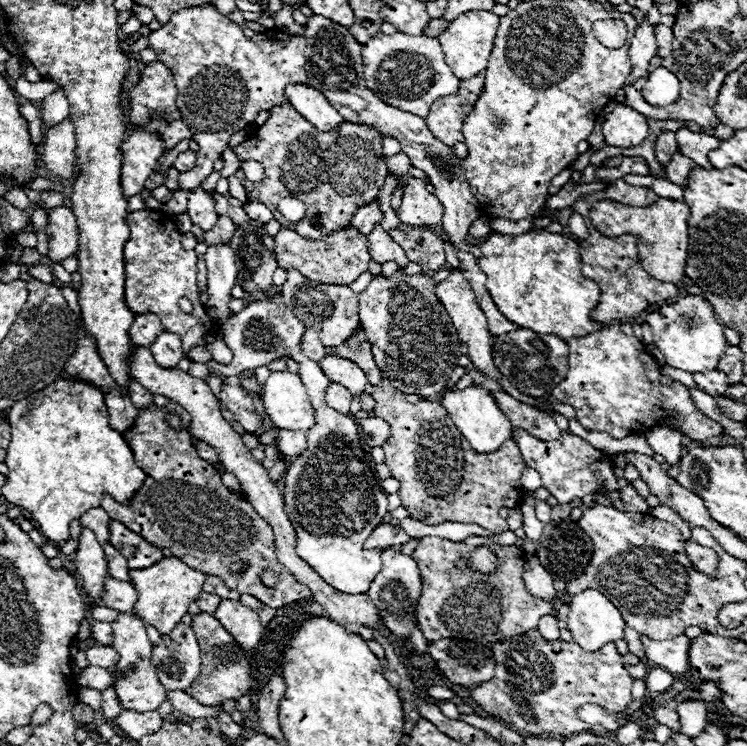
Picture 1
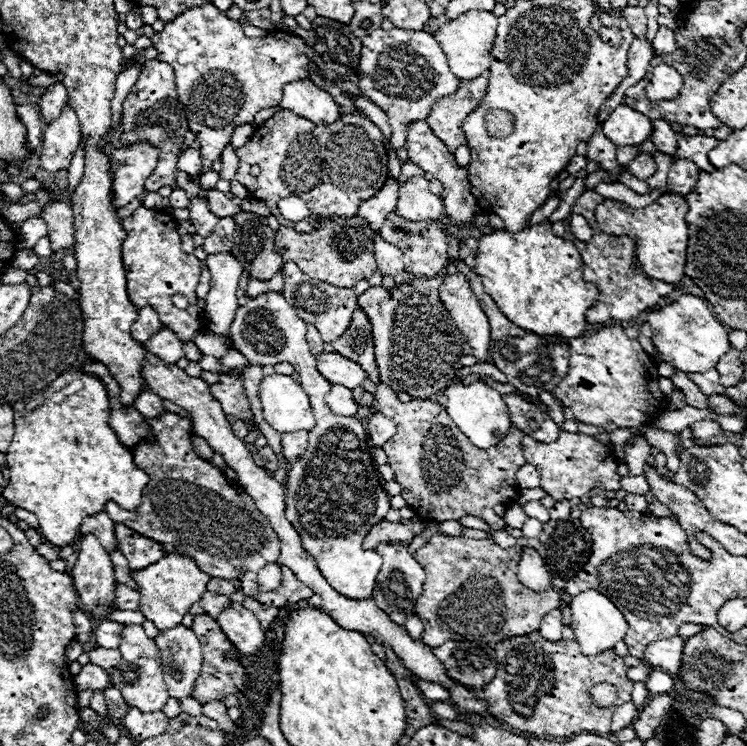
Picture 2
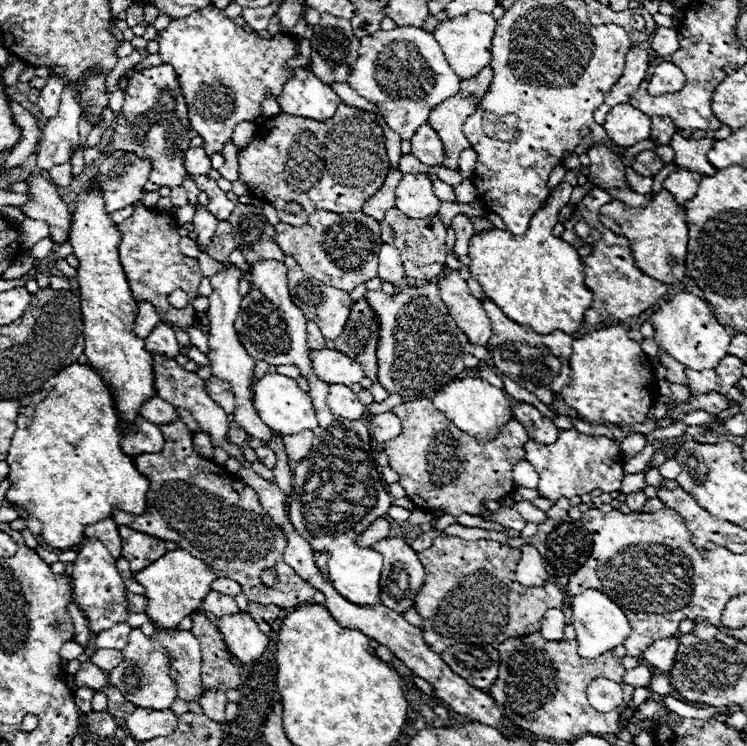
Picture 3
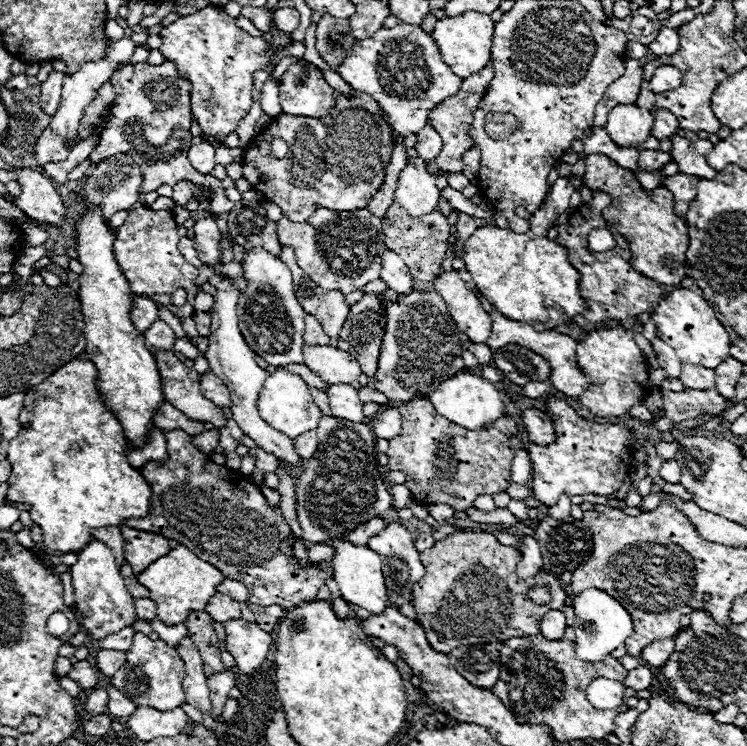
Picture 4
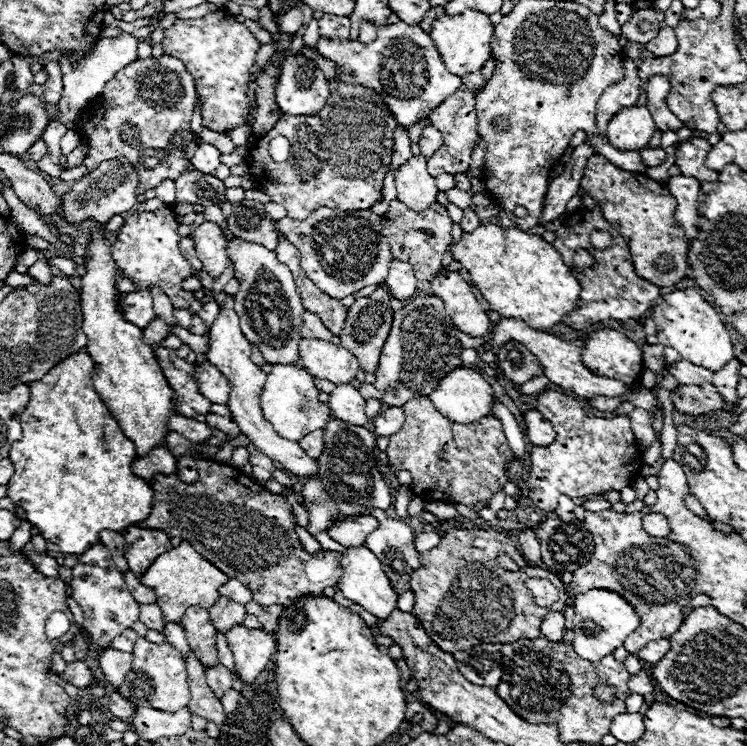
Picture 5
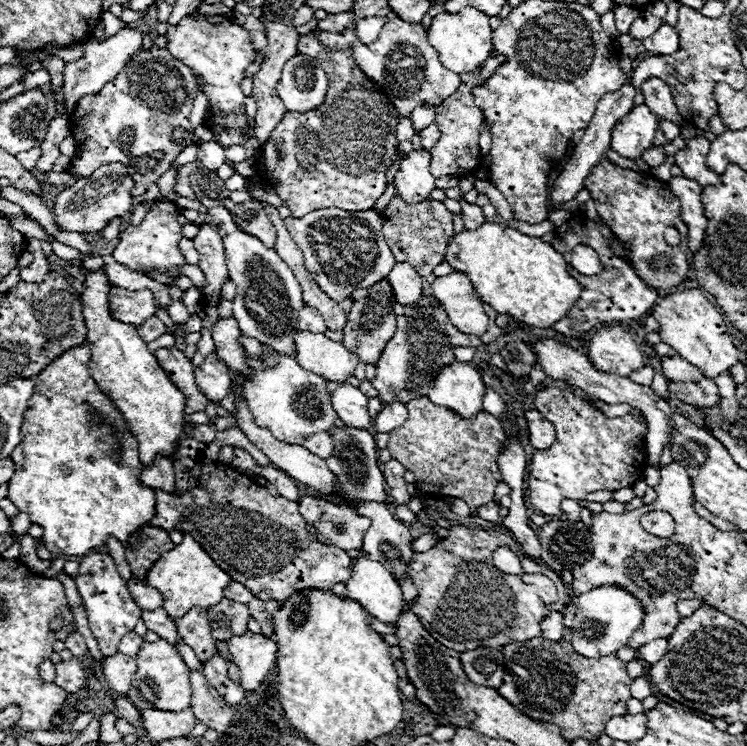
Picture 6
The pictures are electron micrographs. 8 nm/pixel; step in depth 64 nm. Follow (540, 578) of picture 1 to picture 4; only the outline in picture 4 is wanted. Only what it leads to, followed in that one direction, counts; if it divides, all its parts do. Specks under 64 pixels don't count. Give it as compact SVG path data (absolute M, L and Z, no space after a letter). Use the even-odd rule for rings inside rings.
M522 536L520 542L522 542L522 546L520 546L522 560L516 566L516 574L528 582L536 574L542 572L542 554L540 554L538 542L532 536Z

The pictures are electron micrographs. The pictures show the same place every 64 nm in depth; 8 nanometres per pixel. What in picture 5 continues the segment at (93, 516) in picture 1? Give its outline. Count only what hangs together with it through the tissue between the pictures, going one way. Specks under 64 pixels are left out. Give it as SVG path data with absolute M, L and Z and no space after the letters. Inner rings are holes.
M102 530L100 532L100 542L112 550L112 556L114 556L114 562L118 566L120 572L126 572L128 570L128 564L126 564L126 558L124 558L124 538L120 532L108 532L108 530Z

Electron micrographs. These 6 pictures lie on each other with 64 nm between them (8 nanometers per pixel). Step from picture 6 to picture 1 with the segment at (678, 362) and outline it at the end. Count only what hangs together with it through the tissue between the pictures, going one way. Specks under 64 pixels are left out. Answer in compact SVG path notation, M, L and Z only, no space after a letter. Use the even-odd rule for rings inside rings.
M714 370L714 372L696 372L694 380L706 394L710 394L714 398L724 396L726 390L730 388L730 382L726 380L726 374L718 372L718 370Z

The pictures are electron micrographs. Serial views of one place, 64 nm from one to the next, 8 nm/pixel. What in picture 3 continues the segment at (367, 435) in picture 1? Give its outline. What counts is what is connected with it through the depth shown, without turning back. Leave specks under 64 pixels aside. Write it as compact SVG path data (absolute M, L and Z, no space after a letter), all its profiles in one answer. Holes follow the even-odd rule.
M384 412L384 414L376 414L376 416L370 420L368 430L370 430L372 440L378 442L378 444L382 444L382 442L388 442L388 440L392 440L394 436L398 436L400 430L402 430L402 426L400 426L396 414Z

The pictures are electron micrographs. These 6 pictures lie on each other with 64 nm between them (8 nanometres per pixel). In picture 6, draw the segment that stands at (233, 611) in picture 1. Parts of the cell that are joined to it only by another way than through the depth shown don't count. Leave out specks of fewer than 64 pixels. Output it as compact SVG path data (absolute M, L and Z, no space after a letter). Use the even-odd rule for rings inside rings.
M254 632L232 636L228 640L228 648L232 654L232 662L240 670L244 690L254 690L264 680L278 654L278 646L274 640Z

